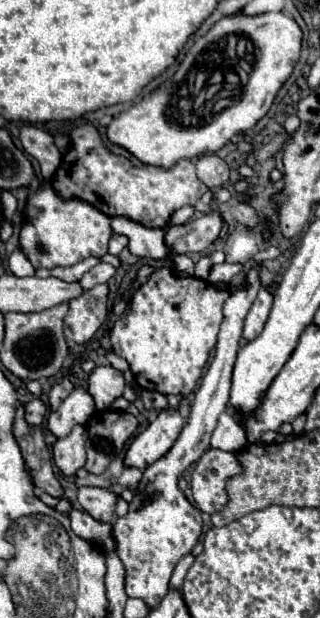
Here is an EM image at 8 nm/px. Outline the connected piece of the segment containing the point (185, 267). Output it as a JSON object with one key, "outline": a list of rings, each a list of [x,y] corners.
{"outline":[[[186,254],[174,256],[170,258],[170,262],[176,266],[176,270],[180,270],[180,274],[194,274],[194,262]]]}

